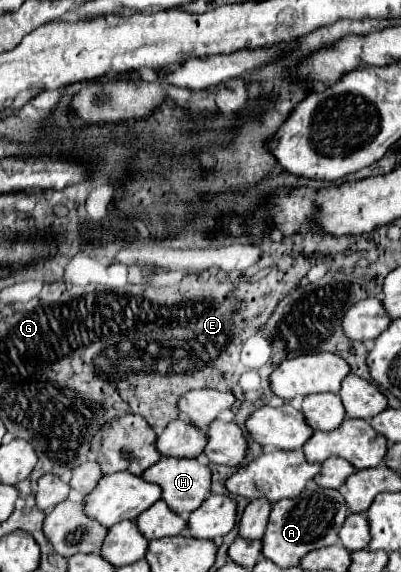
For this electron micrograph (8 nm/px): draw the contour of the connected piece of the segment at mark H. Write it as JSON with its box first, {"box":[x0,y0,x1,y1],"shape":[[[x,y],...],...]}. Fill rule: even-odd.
{"box":[142,458,210,516],"shape":[[[160,458],[154,466],[150,466],[142,478],[146,482],[154,482],[162,488],[162,500],[168,504],[172,512],[178,512],[182,516],[196,510],[206,496],[210,494],[210,468],[200,464],[196,458],[180,460],[180,458]]]}

